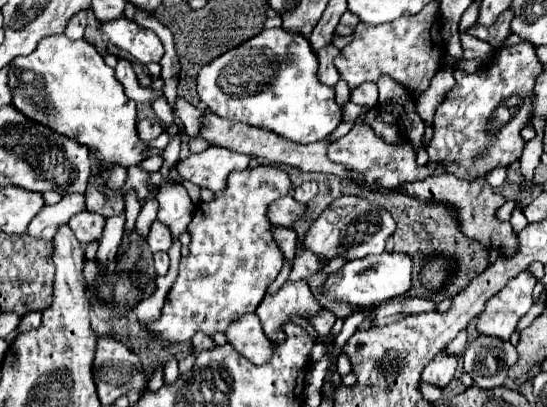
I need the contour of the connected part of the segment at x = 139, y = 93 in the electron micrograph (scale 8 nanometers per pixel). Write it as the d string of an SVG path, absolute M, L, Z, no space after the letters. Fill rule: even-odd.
M120 59L118 61L118 65L116 65L116 79L122 83L126 95L132 101L136 101L136 103L152 103L152 101L156 101L162 95L160 89L152 91L152 89L140 87L140 83L136 79L136 73L134 73L130 61L126 61L126 59Z

